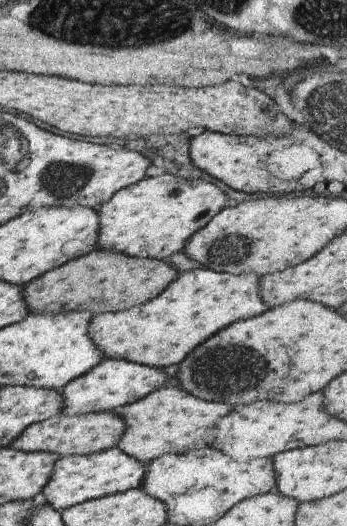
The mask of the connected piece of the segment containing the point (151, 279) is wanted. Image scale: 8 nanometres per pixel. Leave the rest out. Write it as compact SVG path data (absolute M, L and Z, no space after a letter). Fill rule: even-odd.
M95 248L27 282L23 288L23 300L28 312L33 314L79 311L100 315L127 310L153 300L159 296L159 292L163 292L163 288L167 288L167 284L171 284L171 280L175 280L177 268L173 268L169 262ZM37 290L41 290L41 294ZM127 290L129 296L115 296Z

